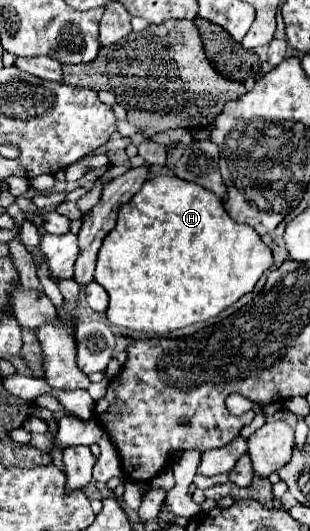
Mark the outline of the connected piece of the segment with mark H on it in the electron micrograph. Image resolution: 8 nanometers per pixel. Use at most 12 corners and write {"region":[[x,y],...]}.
{"region":[[155,176],[103,238],[111,324],[161,336],[273,254],[215,194]]}

